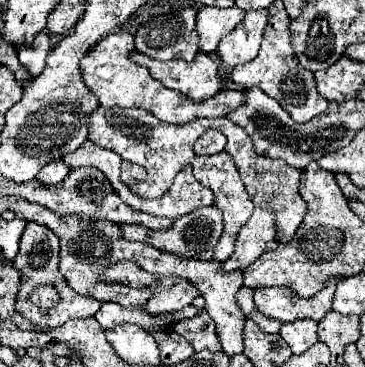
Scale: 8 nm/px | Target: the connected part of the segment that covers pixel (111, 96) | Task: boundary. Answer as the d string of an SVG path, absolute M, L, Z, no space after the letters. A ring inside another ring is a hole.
M117 31L117 33L109 33L95 47L91 47L79 63L83 81L97 95L99 103L105 109L143 107L165 123L183 125L183 123L193 121L197 117L207 117L207 119L225 117L227 113L231 113L233 109L237 109L245 101L243 91L227 91L227 89L217 93L217 97L205 99L201 103L185 101L185 97L181 97L179 93L173 93L173 89L167 89L161 81L153 79L151 73L143 65L137 65L135 61L131 61L130 54L133 51L135 51L135 37L129 31Z

